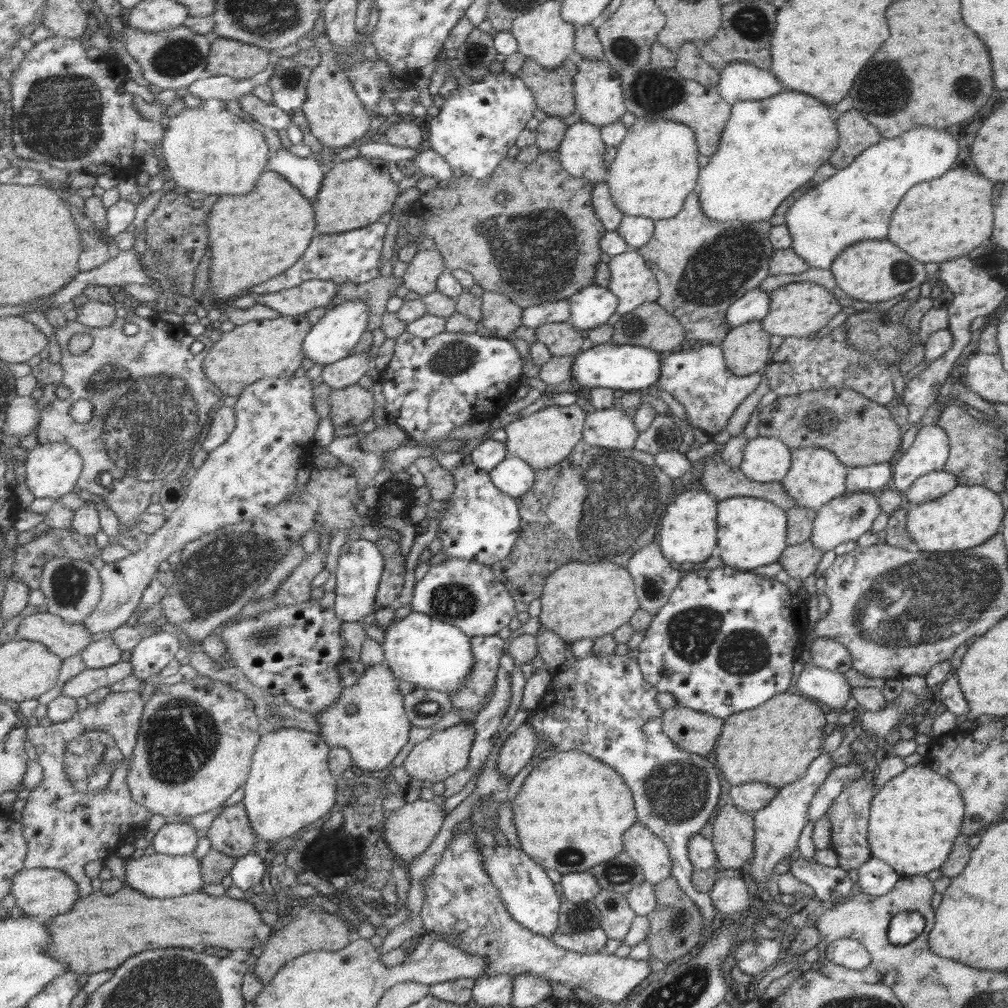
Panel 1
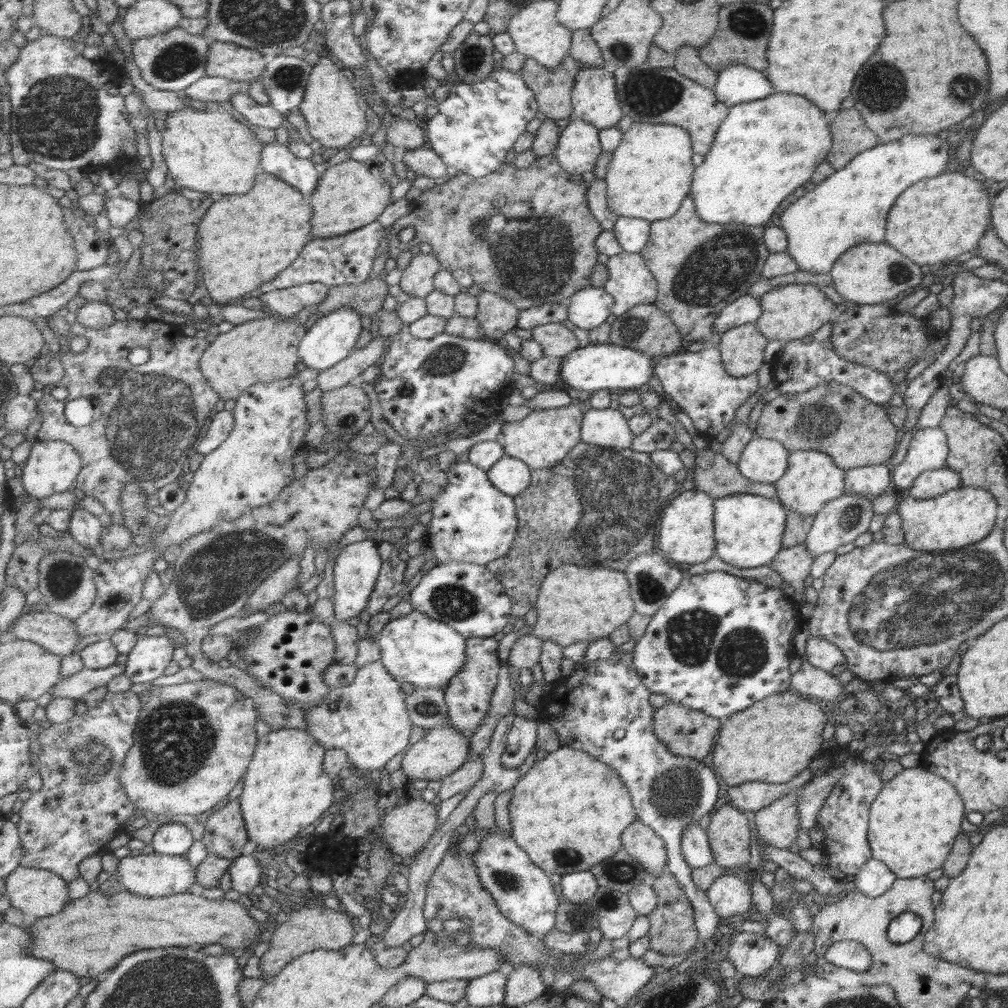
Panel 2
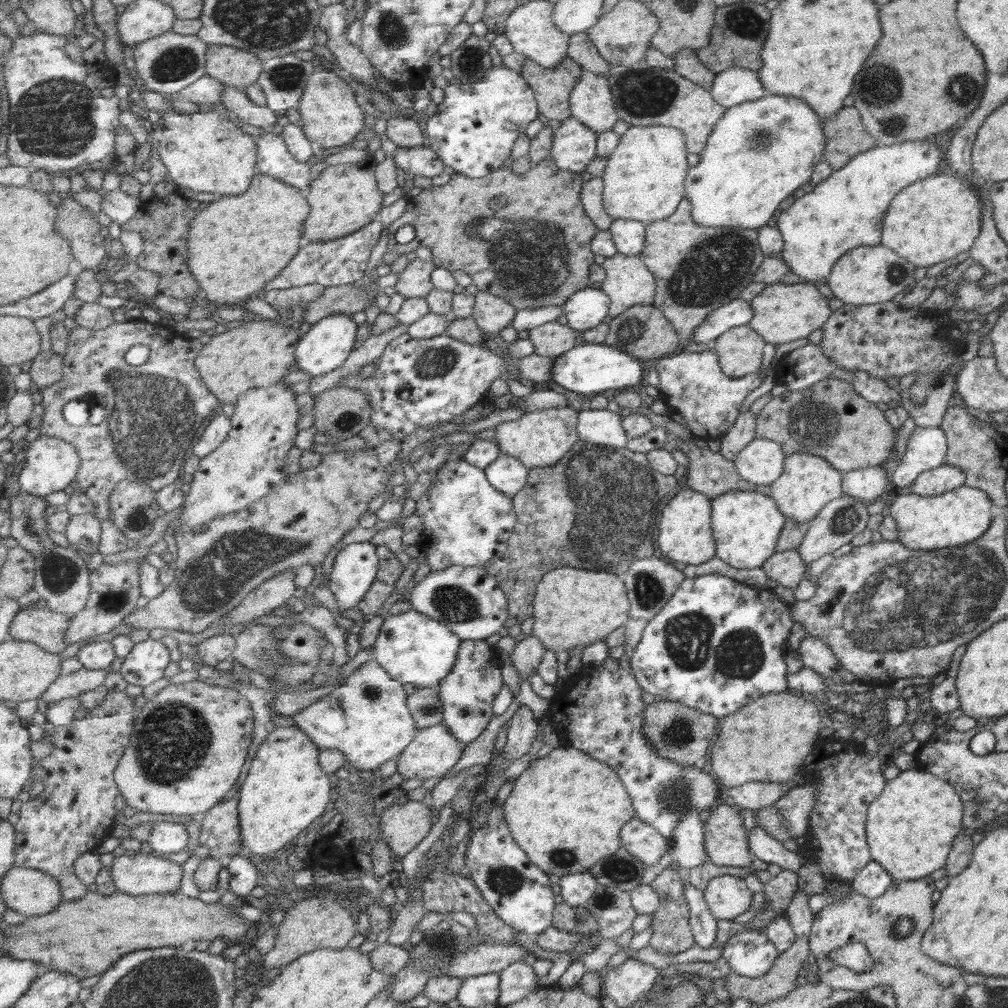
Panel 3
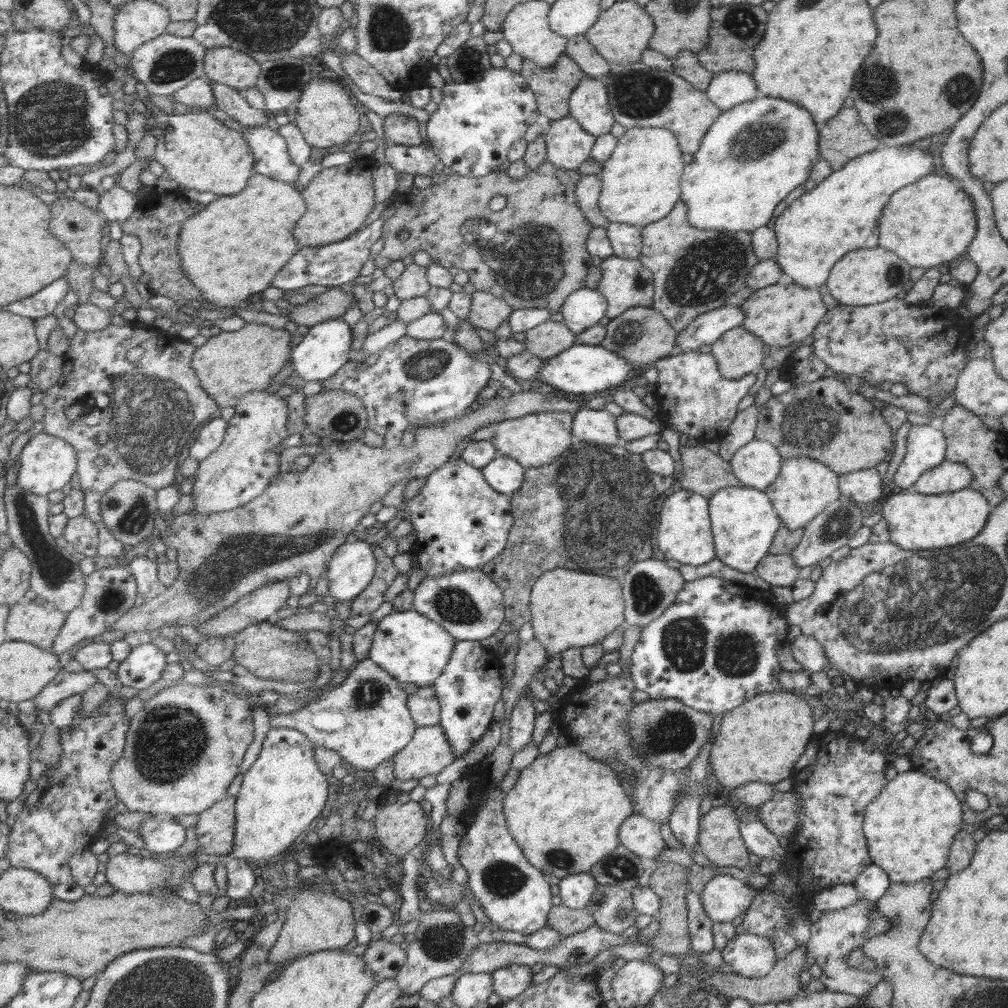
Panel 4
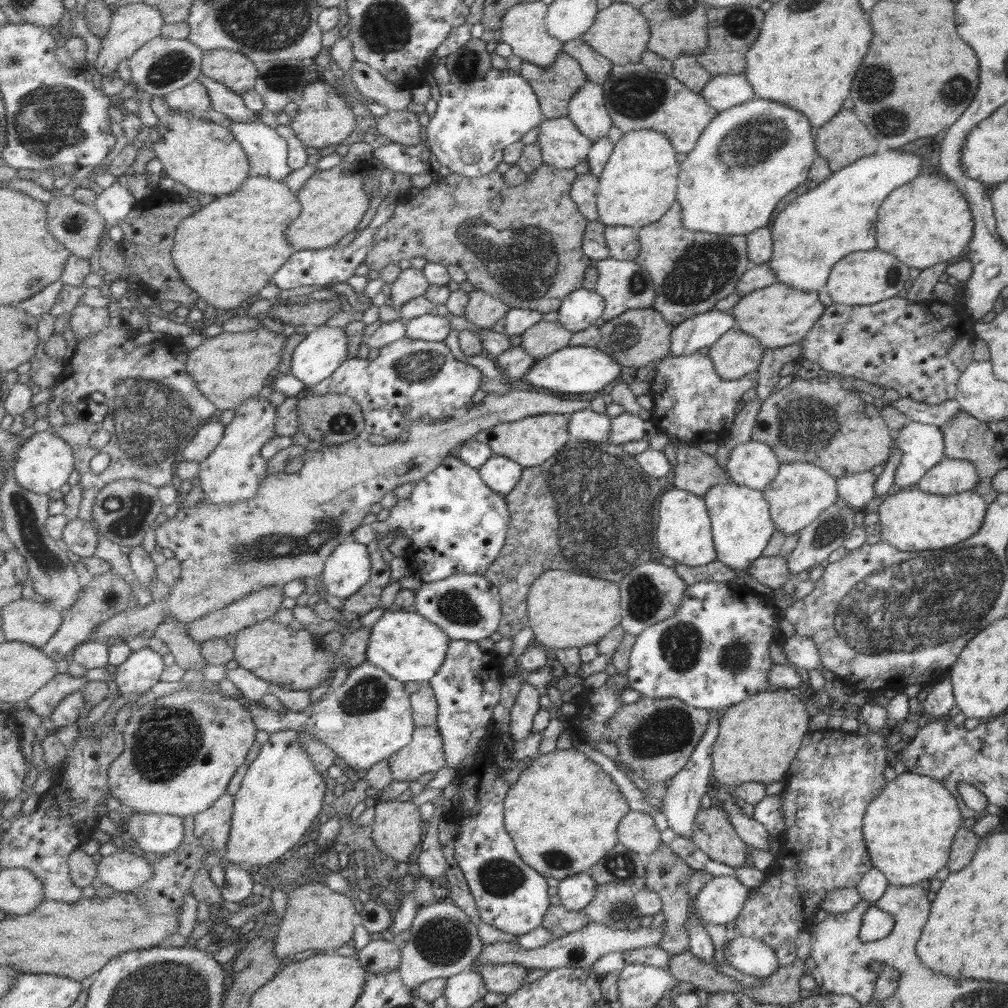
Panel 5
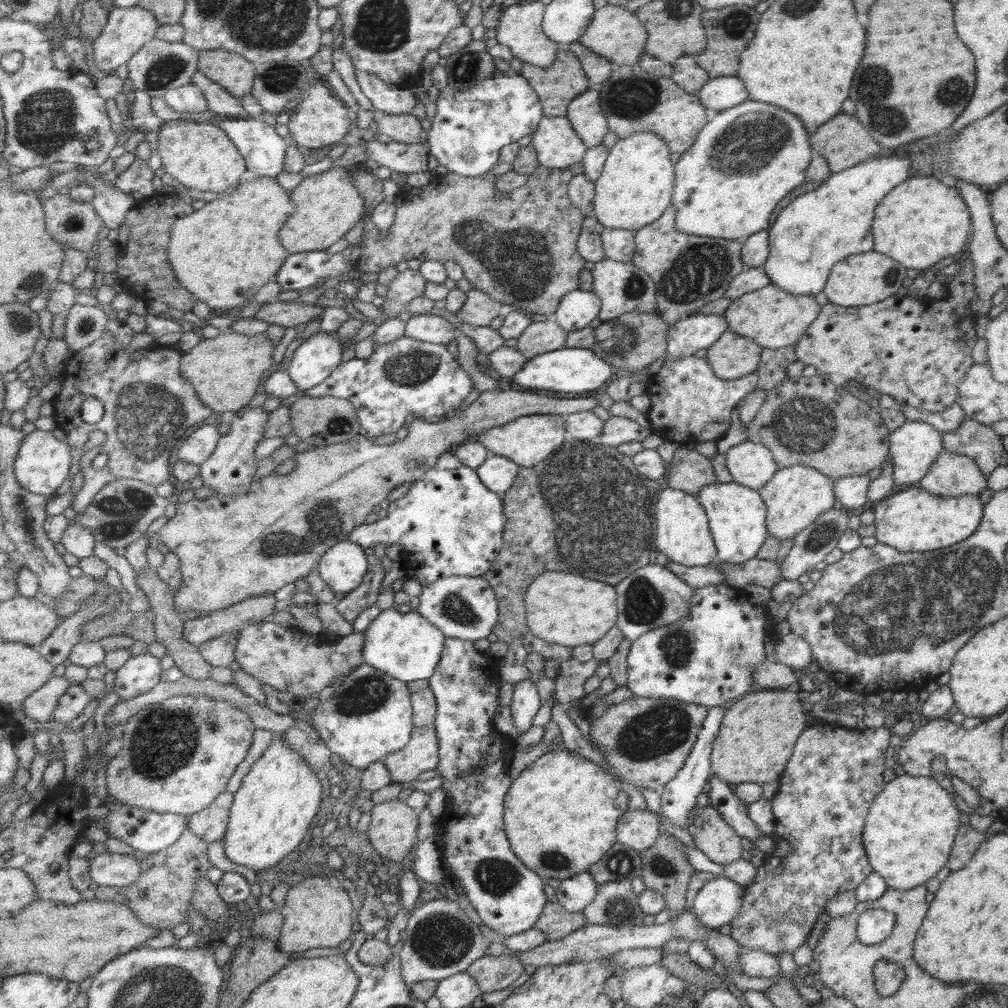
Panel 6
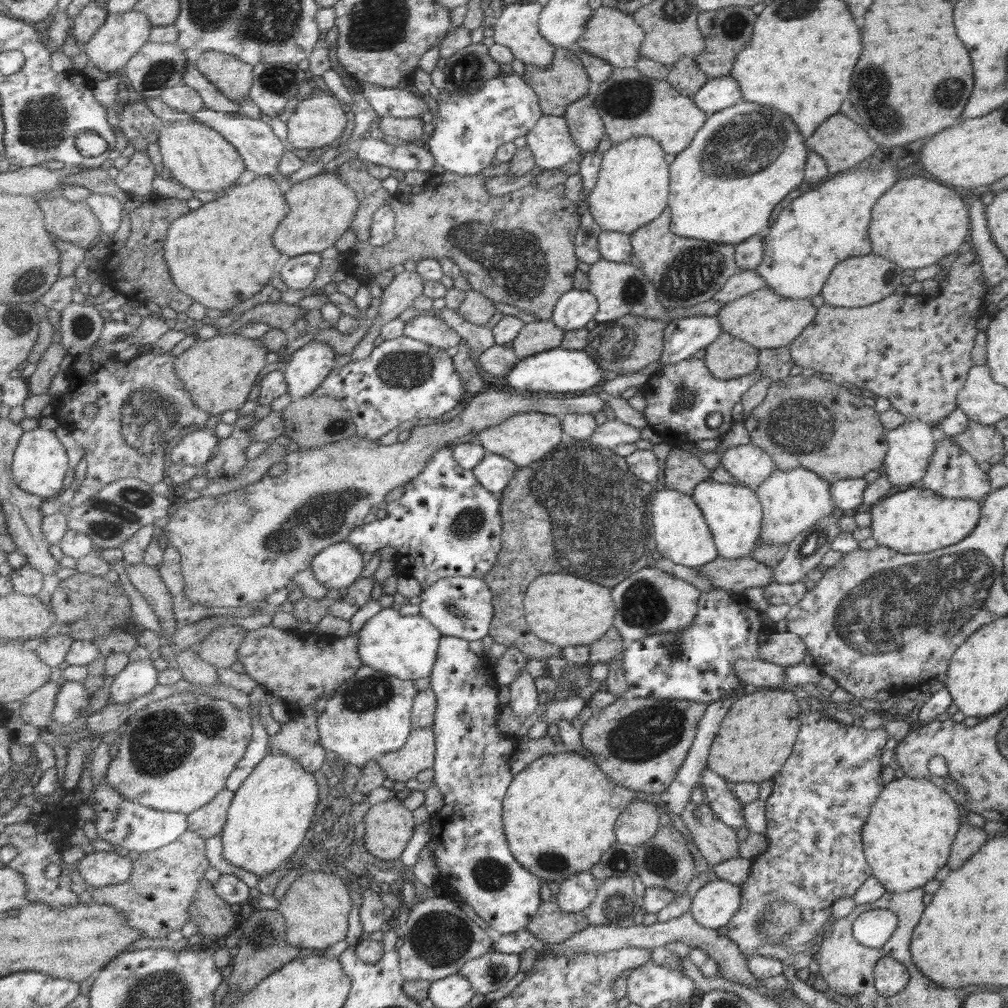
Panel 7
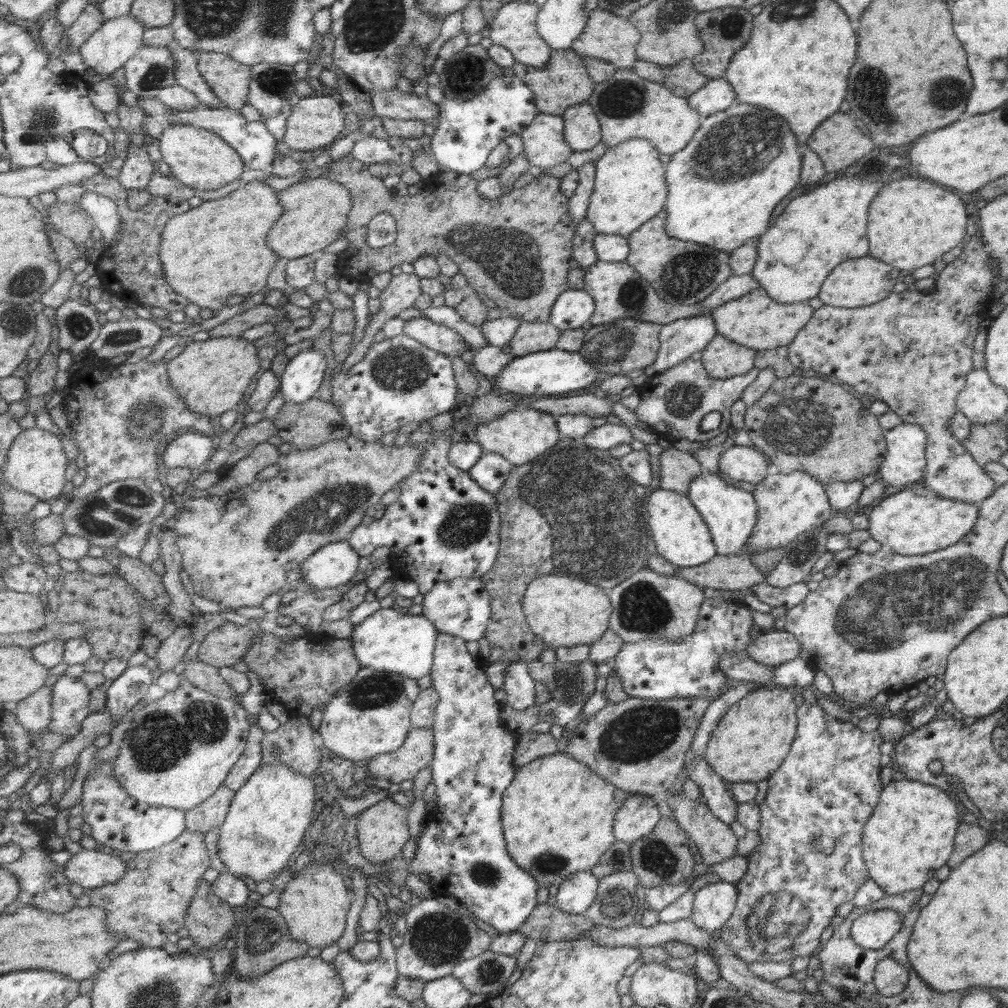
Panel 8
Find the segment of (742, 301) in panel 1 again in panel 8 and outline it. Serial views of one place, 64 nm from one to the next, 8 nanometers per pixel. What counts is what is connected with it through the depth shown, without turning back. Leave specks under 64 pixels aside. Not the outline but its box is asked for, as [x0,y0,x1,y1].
[644,314,715,377]

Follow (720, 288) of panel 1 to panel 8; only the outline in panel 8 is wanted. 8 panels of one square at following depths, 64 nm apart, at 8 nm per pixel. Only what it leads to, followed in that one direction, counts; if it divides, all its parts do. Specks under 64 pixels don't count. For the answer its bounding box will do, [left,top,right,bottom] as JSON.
[626,209,731,305]

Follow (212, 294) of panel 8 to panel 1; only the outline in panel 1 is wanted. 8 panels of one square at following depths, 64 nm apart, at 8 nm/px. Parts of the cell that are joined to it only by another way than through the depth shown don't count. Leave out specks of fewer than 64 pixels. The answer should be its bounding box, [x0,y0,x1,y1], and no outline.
[209,170,318,298]

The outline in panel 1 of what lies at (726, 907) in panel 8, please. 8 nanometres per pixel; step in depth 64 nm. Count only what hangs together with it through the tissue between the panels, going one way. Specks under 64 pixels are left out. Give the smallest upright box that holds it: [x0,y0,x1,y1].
[707,873,751,915]

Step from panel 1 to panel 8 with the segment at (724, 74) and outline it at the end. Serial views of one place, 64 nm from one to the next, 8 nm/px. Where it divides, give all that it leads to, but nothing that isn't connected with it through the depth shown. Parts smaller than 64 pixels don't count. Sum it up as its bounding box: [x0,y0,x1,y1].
[688,77,737,117]

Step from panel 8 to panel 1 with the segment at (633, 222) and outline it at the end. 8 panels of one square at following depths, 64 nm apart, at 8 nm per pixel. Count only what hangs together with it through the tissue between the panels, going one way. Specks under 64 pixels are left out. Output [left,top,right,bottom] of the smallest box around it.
[607,117,701,222]

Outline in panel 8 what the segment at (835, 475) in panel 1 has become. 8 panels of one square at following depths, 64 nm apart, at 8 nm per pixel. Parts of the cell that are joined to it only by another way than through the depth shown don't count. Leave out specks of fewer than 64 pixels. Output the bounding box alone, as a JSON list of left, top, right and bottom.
[741,470,832,555]

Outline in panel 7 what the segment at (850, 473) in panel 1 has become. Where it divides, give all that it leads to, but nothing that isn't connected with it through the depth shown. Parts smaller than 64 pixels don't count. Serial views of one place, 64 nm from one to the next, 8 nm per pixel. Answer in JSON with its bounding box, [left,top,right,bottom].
[829,477,865,513]

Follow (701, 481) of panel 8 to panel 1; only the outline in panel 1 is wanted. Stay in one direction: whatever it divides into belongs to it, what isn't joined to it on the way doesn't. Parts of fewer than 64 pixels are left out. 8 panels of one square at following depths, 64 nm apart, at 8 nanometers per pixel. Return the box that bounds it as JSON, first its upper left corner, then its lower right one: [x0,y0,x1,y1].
[716,496,786,571]

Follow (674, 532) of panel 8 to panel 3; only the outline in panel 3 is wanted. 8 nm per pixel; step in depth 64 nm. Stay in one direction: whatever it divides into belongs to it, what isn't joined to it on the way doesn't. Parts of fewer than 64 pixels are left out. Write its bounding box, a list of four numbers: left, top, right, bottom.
[659,489,713,565]

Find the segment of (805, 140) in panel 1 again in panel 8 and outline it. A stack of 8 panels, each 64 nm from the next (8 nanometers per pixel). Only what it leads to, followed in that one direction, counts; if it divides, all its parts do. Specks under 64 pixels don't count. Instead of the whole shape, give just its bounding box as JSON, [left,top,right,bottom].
[666,103,802,252]

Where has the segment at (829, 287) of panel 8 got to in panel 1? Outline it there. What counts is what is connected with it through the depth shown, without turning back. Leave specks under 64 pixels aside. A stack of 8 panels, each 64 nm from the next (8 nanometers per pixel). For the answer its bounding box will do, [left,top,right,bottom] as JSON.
[831,239,925,302]

